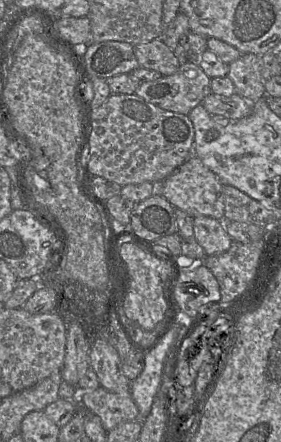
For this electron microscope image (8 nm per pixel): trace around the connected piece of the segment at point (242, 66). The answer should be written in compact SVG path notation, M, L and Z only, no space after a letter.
M242 54L237 60L229 64L227 76L234 83L236 93L251 103L265 97L261 55Z

